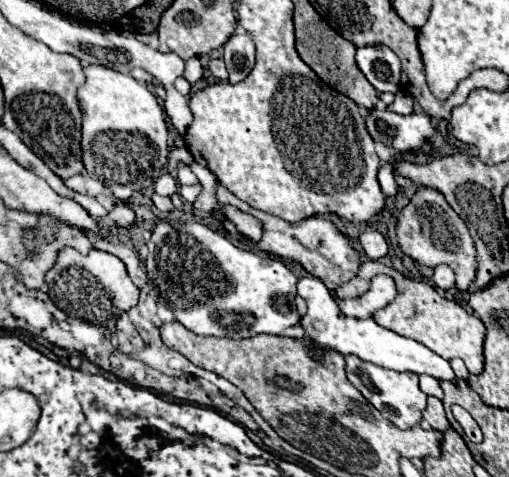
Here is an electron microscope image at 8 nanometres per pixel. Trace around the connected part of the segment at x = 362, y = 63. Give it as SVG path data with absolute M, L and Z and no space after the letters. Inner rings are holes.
M384 44L362 46L356 52L356 64L378 92L400 90L400 58Z

